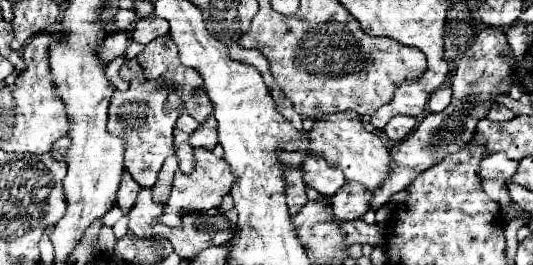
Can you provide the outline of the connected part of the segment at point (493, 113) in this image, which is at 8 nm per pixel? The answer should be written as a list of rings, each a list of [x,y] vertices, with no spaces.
[[[494,104],[492,108],[490,108],[490,112],[488,112],[488,118],[490,120],[510,120],[510,118],[514,118],[516,114],[512,112],[512,110],[508,110],[508,108],[504,108],[504,106],[500,106],[500,104]]]

